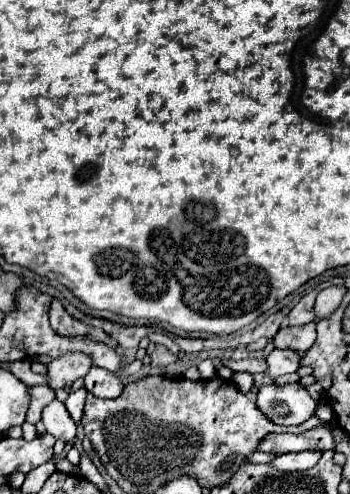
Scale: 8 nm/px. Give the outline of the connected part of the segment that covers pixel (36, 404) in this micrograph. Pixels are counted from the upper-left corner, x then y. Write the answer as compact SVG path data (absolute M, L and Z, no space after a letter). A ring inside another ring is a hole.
M31 386L29 394L31 394L31 406L27 412L27 422L37 424L41 420L43 408L55 398L55 392L49 386Z

